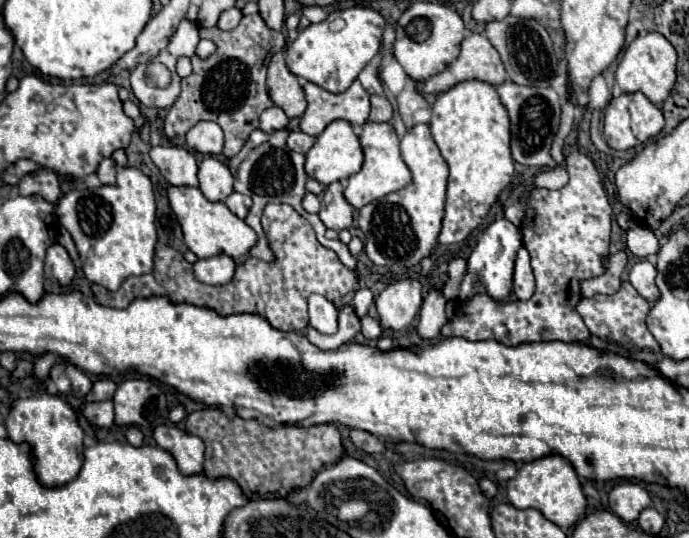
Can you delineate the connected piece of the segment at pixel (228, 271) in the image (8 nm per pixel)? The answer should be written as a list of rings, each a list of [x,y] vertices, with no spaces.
[[[222,254],[222,256],[198,260],[194,264],[194,276],[196,276],[196,280],[200,280],[204,284],[224,286],[224,284],[228,284],[228,280],[232,280],[234,268],[236,268],[234,260],[226,254]]]

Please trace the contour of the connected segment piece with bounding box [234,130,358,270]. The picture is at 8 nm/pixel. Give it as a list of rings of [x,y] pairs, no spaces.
[[[254,130],[254,132],[250,134],[248,142],[244,144],[244,148],[240,150],[240,154],[246,154],[246,156],[244,156],[244,160],[240,162],[240,166],[238,166],[238,170],[236,170],[234,190],[252,198],[254,204],[252,204],[248,216],[246,216],[246,224],[248,224],[250,228],[254,228],[254,230],[258,232],[258,238],[260,238],[258,244],[252,248],[250,256],[256,256],[256,258],[260,258],[260,260],[264,260],[264,262],[272,262],[272,260],[274,260],[274,254],[272,254],[272,250],[270,250],[268,238],[266,238],[266,234],[262,232],[260,216],[262,216],[262,210],[264,210],[266,204],[278,202],[278,204],[290,204],[300,216],[304,216],[304,218],[312,224],[312,228],[314,228],[316,238],[320,240],[320,244],[326,246],[326,248],[332,248],[348,270],[356,270],[356,268],[358,268],[358,262],[356,262],[354,256],[350,256],[348,246],[342,244],[340,240],[328,240],[328,238],[324,236],[326,226],[322,224],[322,220],[320,220],[316,214],[308,214],[308,212],[302,208],[302,198],[304,198],[304,194],[306,194],[306,188],[304,188],[304,186],[306,186],[306,180],[308,180],[308,176],[306,176],[306,172],[304,172],[304,154],[292,152],[292,150],[286,146],[286,138],[288,138],[288,130],[278,130],[278,132],[272,132],[272,134],[266,134],[266,132],[262,132],[262,130]]]

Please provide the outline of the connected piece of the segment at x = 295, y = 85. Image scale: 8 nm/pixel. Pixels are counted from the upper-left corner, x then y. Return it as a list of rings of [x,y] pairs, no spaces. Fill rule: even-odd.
[[[276,52],[268,64],[266,88],[270,100],[280,106],[290,118],[300,118],[306,110],[306,96],[300,80],[286,68],[284,54]]]

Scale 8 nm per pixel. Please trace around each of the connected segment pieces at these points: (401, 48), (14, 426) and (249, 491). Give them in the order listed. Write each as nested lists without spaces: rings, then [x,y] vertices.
[[[416,2],[400,16],[396,24],[394,58],[414,82],[424,82],[456,60],[464,34],[464,22],[454,10],[446,8],[442,2]]]
[[[36,396],[36,398],[18,398],[14,400],[8,416],[6,416],[6,422],[4,422],[6,430],[8,430],[8,438],[16,444],[28,444],[30,446],[30,456],[34,458],[32,460],[32,468],[36,472],[36,478],[42,486],[48,486],[48,488],[56,488],[56,486],[62,486],[62,484],[68,484],[70,480],[74,480],[82,468],[82,460],[84,460],[84,434],[82,434],[82,428],[78,426],[76,422],[76,414],[72,412],[72,408],[60,398],[60,396]]]
[[[204,408],[188,414],[184,428],[188,434],[202,438],[206,444],[206,476],[210,480],[234,480],[248,500],[284,498],[294,488],[308,486],[324,464],[334,462],[342,454],[340,432],[330,424],[310,428],[268,428],[258,420],[228,418],[218,408]]]

